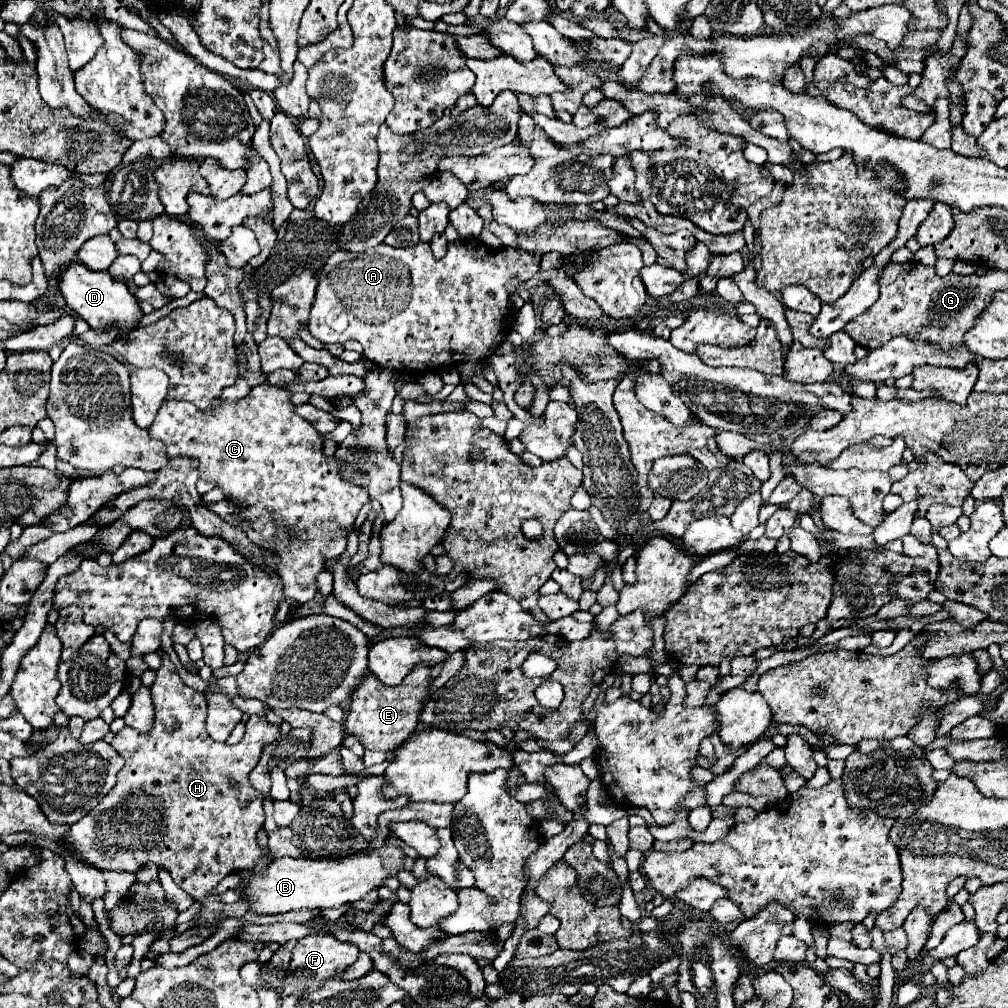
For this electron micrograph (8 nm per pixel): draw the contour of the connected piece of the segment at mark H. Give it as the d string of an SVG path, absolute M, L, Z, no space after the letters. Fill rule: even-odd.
M159 652L159 654L163 656L163 666L157 670L155 684L151 686L153 704L155 704L155 726L153 726L153 730L147 732L147 734L125 732L125 730L123 730L123 732L119 732L119 734L115 736L113 748L123 756L125 766L123 766L123 770L117 774L117 784L115 784L115 786L111 788L111 792L99 802L99 806L95 806L95 808L93 808L85 818L81 818L79 822L71 824L71 832L69 832L67 844L71 844L71 848L79 854L79 858L81 858L83 862L87 862L87 864L91 864L91 866L95 866L95 868L99 868L99 870L103 870L103 872L113 870L113 872L133 872L133 874L135 874L135 872L139 870L139 866L143 866L143 864L147 864L147 862L153 862L153 864L157 864L157 866L167 868L169 874L173 876L175 884L177 884L179 888L183 888L187 894L191 894L197 902L203 904L203 910L201 910L201 914L195 916L195 920L197 920L199 924L207 924L209 920L217 918L217 916L223 912L223 906L225 906L225 904L219 902L219 896L213 896L213 894L211 894L213 888L215 888L225 876L235 874L235 872L241 872L241 870L245 870L245 866L255 866L255 864L259 862L259 858L265 856L265 850L257 844L257 838L255 838L257 830L259 830L259 828L263 826L263 822L265 822L265 814L263 814L263 796L261 796L257 790L253 790L253 788L249 786L249 778L247 778L247 776L249 776L249 772L257 766L257 762L259 762L259 758L261 758L263 746L275 742L275 740L279 738L279 734L281 734L281 728L279 728L279 724L271 724L271 722L267 722L265 718L251 716L251 718L247 720L245 736L243 736L243 740L241 740L237 746L229 746L229 744L223 744L223 742L215 742L215 740L207 734L207 730L205 730L205 718L207 718L207 700L205 700L205 696L203 696L201 692L195 692L193 688L185 686L183 680L179 678L177 670L175 670L175 664L169 660L169 656L167 656L165 652ZM229 782L237 782L237 786L233 788Z

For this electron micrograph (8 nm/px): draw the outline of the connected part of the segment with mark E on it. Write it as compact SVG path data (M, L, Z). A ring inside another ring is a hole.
M423 664L415 666L411 674L403 680L403 684L395 688L379 684L379 680L375 680L375 676L371 676L369 672L351 694L351 706L343 720L347 736L355 736L369 750L395 750L399 744L403 744L403 740L407 740L407 736L411 736L411 732L415 732L415 726L419 722L419 710L423 708L429 694L429 684L429 668Z

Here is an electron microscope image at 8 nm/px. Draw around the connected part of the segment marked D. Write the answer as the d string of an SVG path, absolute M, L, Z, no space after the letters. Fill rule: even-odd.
M73 260L67 270L63 270L57 278L57 286L61 296L65 298L67 306L75 310L93 330L105 330L113 324L119 324L119 338L127 336L133 328L139 326L139 320L143 318L143 312L139 308L139 302L129 292L125 282L111 278L109 272L91 272L87 266Z

